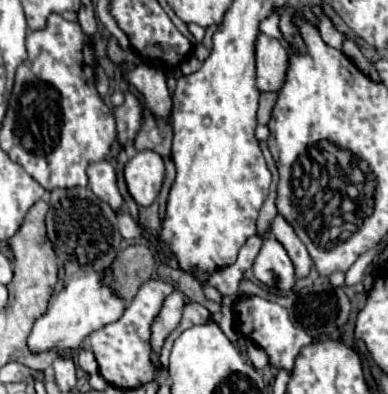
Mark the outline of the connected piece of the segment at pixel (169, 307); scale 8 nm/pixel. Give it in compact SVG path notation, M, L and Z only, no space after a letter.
M175 291L171 293L165 303L163 309L159 313L159 317L153 323L153 333L151 333L151 347L153 347L153 363L155 367L159 367L159 349L165 341L165 337L179 325L181 315L183 315L183 307L187 303L187 297L183 291Z

